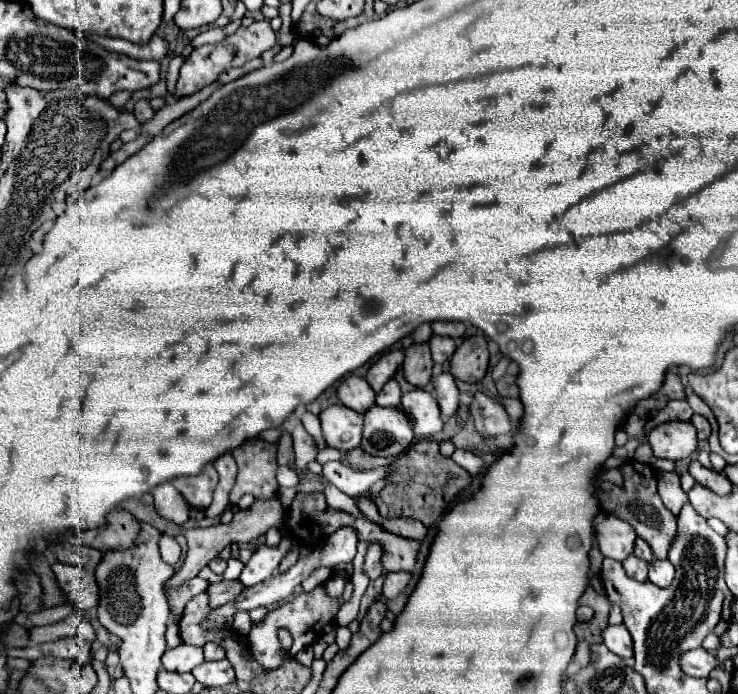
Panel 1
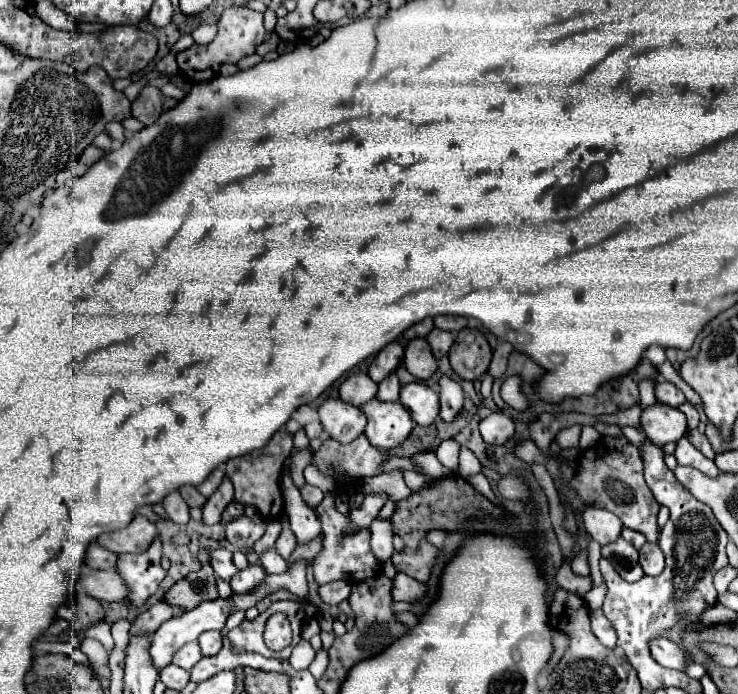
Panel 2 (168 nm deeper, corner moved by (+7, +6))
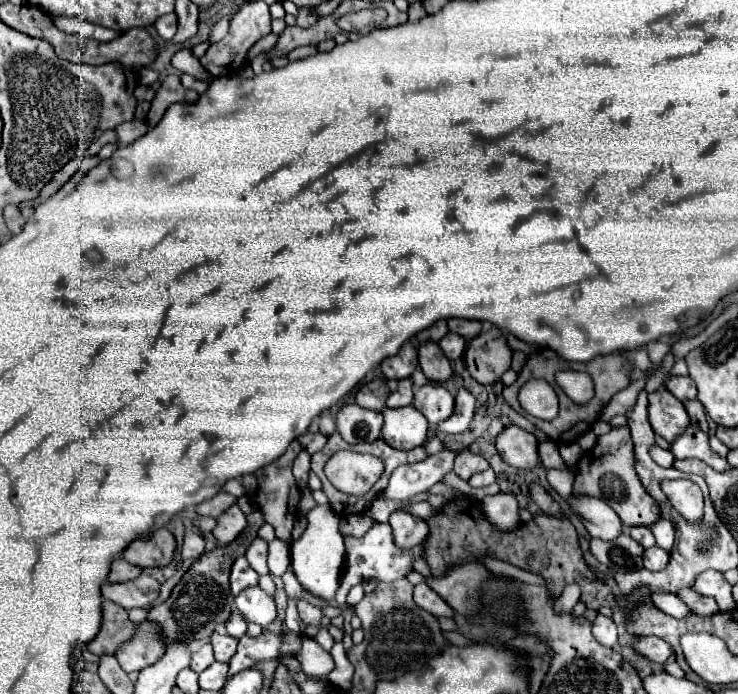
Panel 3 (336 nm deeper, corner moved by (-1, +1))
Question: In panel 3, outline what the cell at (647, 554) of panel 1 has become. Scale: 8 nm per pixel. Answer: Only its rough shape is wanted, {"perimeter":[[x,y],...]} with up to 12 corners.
{"perimeter":[[627,528],[633,540],[643,548],[655,546],[649,528]]}

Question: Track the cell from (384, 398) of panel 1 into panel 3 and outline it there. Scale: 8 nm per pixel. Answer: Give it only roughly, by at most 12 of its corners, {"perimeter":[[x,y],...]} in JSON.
{"perimeter":[[399,380],[387,408],[411,406],[411,380]]}

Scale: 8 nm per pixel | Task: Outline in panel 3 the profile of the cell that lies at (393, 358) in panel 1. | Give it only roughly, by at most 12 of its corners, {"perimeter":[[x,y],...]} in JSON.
{"perimeter":[[407,342],[381,362],[387,380],[403,380],[417,368],[417,350]]}

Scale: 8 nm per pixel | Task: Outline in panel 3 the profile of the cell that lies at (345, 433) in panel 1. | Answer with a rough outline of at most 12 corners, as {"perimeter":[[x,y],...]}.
{"perimeter":[[349,404],[335,422],[345,442],[375,442],[381,412]]}

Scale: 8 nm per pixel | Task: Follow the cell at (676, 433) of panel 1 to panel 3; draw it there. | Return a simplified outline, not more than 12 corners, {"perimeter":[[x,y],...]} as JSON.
{"perimeter":[[665,386],[649,394],[653,432],[675,442],[691,424]]}

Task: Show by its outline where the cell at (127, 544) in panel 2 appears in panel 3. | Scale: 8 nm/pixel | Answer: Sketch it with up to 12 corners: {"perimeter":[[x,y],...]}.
{"perimeter":[[167,528],[133,540],[121,554],[139,568],[173,560],[175,538]]}

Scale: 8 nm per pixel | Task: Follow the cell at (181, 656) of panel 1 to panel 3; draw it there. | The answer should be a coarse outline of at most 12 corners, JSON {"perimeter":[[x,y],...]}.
{"perimeter":[[203,644],[193,652],[191,670],[203,672],[213,664],[211,644]]}

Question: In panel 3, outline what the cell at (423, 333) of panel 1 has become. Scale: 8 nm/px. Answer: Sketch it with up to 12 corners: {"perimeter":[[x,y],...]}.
{"perimeter":[[435,322],[429,332],[431,342],[439,342],[447,334],[447,322]]}

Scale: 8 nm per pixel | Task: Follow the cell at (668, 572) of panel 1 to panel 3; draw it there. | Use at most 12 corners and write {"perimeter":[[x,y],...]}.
{"perimeter":[[659,546],[647,548],[643,564],[651,572],[661,572],[669,564],[669,552]]}

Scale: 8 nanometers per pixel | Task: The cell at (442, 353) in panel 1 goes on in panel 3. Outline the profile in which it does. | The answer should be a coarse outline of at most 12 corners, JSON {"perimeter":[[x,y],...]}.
{"perimeter":[[447,332],[439,342],[449,360],[461,358],[465,338]]}

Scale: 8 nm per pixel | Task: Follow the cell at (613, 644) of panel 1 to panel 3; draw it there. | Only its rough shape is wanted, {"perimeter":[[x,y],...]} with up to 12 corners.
{"perimeter":[[597,614],[593,636],[603,646],[617,642],[617,626],[609,616]]}

